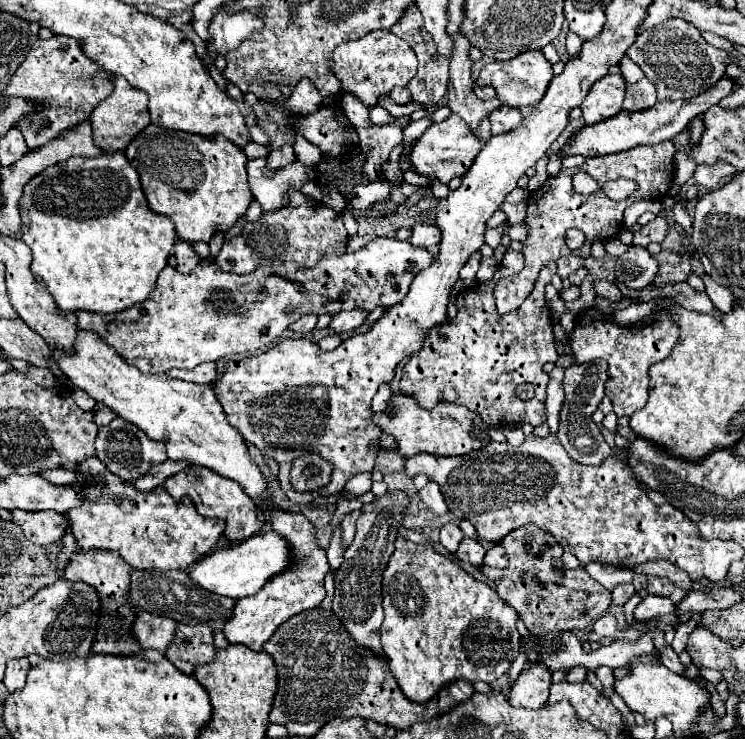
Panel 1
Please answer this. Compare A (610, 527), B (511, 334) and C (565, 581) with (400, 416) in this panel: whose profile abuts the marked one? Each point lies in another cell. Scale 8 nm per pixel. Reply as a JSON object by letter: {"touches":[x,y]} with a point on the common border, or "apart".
{"A":{"touches":[451,455]},"B":{"touches":[448,403]},"C":"apart"}

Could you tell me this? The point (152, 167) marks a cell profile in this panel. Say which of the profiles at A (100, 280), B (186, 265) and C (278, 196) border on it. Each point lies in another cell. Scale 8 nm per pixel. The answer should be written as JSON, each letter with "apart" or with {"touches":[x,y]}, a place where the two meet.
{"A":{"touches":[146,198]},"B":{"touches":[184,241]},"C":{"touches":[248,180]}}

